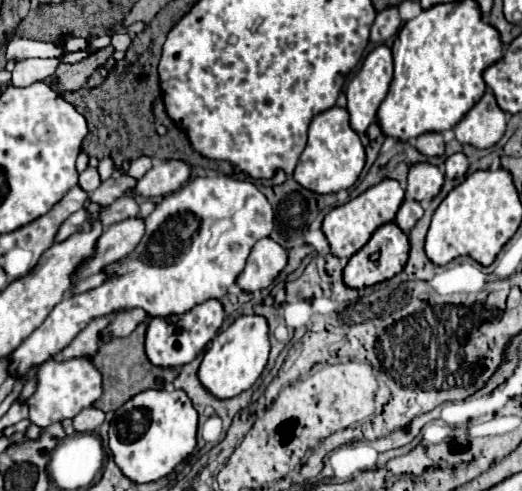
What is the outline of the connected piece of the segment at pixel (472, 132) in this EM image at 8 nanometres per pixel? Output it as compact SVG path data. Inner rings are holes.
M486 91L480 101L456 123L454 133L460 143L486 149L500 141L506 129L506 113L496 105L492 91Z

